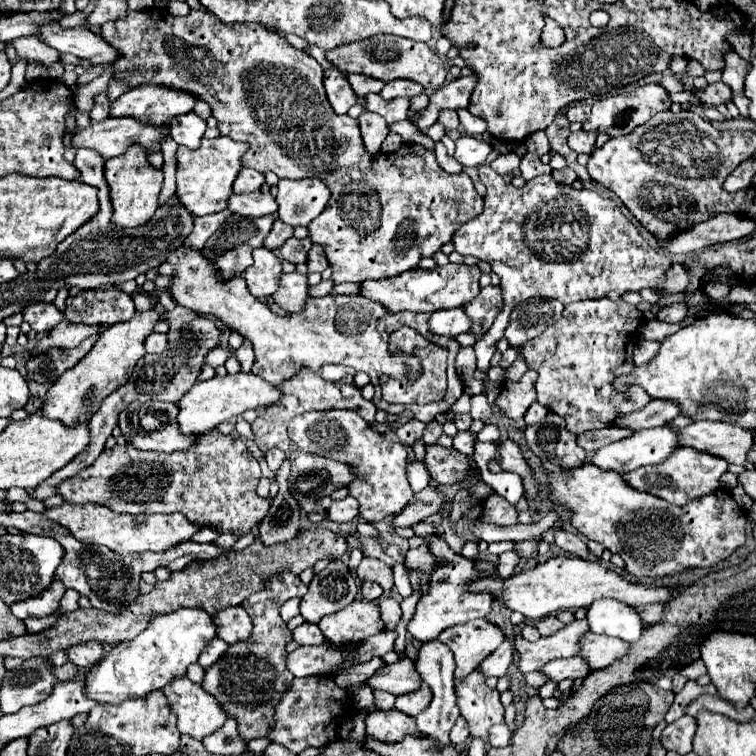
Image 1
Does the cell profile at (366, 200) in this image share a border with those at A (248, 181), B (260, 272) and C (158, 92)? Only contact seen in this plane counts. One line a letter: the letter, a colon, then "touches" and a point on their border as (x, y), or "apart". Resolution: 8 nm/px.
A: touches (253, 169)
B: apart
C: touches (169, 87)

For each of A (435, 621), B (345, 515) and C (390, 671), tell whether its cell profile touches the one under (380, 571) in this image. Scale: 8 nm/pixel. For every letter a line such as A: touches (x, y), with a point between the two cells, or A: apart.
A: apart
B: apart
C: apart

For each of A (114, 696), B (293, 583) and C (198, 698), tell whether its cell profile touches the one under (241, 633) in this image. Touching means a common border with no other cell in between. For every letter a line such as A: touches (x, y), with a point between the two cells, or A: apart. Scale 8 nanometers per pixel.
A: touches (216, 626)
B: touches (252, 626)
C: apart

